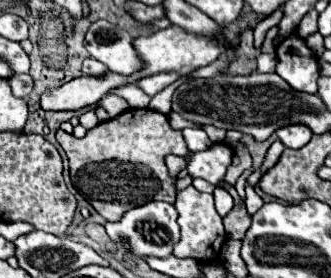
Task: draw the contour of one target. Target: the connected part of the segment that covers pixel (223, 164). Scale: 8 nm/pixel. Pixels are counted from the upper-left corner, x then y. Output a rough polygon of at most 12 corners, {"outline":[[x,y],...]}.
{"outline":[[217,142],[193,152],[189,176],[217,186],[233,162],[231,146]]}

